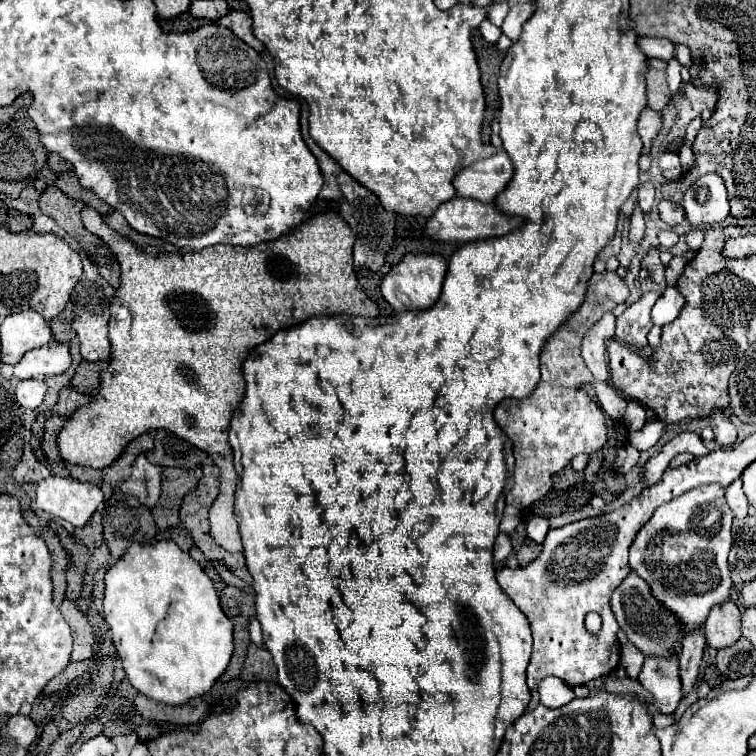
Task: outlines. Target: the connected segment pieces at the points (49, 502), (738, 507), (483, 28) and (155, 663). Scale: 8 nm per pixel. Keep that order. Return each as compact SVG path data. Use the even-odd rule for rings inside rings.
M48 477L38 483L38 499L50 515L74 527L84 527L104 499L104 493L98 485L82 483L74 477Z
M738 479L738 481L730 483L730 487L726 487L726 501L728 501L728 505L736 517L748 515L748 501L742 493L742 479Z
M488 19L482 21L482 25L480 25L480 33L482 33L482 37L484 37L488 43L496 43L498 37L502 35L502 31L500 31L496 25L492 25Z
M174 541L132 543L104 577L104 619L122 667L138 693L168 705L180 705L210 691L232 657L232 623L220 607L218 593L202 567Z

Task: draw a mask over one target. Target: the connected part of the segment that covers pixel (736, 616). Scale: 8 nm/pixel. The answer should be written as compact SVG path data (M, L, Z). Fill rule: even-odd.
M724 601L712 607L704 623L708 645L714 649L734 645L740 639L740 623L742 623L742 613L732 601Z

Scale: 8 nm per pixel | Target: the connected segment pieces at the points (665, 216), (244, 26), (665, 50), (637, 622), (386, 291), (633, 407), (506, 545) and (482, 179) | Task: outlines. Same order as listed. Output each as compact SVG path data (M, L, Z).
M662 199L658 203L658 215L660 215L660 219L664 223L668 223L670 227L674 227L674 225L678 225L684 219L684 209L682 209L680 203L672 203L672 201Z
M230 11L224 17L220 17L218 23L228 27L228 29L232 29L244 43L248 43L256 51L264 49L264 45L252 35L252 19L250 19L248 13L244 13L244 11Z
M638 37L638 49L648 57L658 57L658 59L664 59L664 61L674 57L674 43L670 39Z
M630 571L630 575L614 589L610 607L612 607L612 613L614 613L620 629L626 633L628 641L634 647L638 647L638 651L642 651L644 657L666 659L666 657L678 655L678 651L682 647L680 641L688 635L688 631L682 627L678 617L652 595L650 585L638 573Z
M408 253L406 257L402 257L402 261L398 265L394 265L390 269L390 273L382 279L380 291L382 297L396 309L396 311L404 311L404 309L428 309L432 307L438 297L440 297L440 289L442 289L442 281L446 277L446 257L438 255L438 253L430 253L430 255L412 255Z
M628 401L628 407L626 407L626 413L624 413L624 423L630 431L640 431L644 425L646 425L648 417L646 417L646 409L642 403L638 401Z
M500 533L500 535L496 537L496 543L494 543L494 563L500 565L510 553L512 553L510 537L508 537L506 533Z
M498 151L492 157L480 159L470 167L464 167L452 179L458 197L470 197L482 203L492 203L494 197L504 191L506 183L514 173L512 161L504 151Z

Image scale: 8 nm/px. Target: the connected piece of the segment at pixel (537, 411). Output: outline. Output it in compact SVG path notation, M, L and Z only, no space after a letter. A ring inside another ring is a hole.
M596 273L588 283L588 293L580 309L546 341L540 353L542 379L536 389L526 399L504 399L494 409L496 423L506 429L506 435L514 441L516 469L514 487L506 497L508 505L524 509L540 501L552 487L552 475L564 469L572 457L580 453L592 455L606 445L604 413L598 403L582 391L582 385L592 383L594 377L580 355L580 345L590 327L596 325L604 313L610 313L616 305L626 303L626 299L628 285L618 273Z

